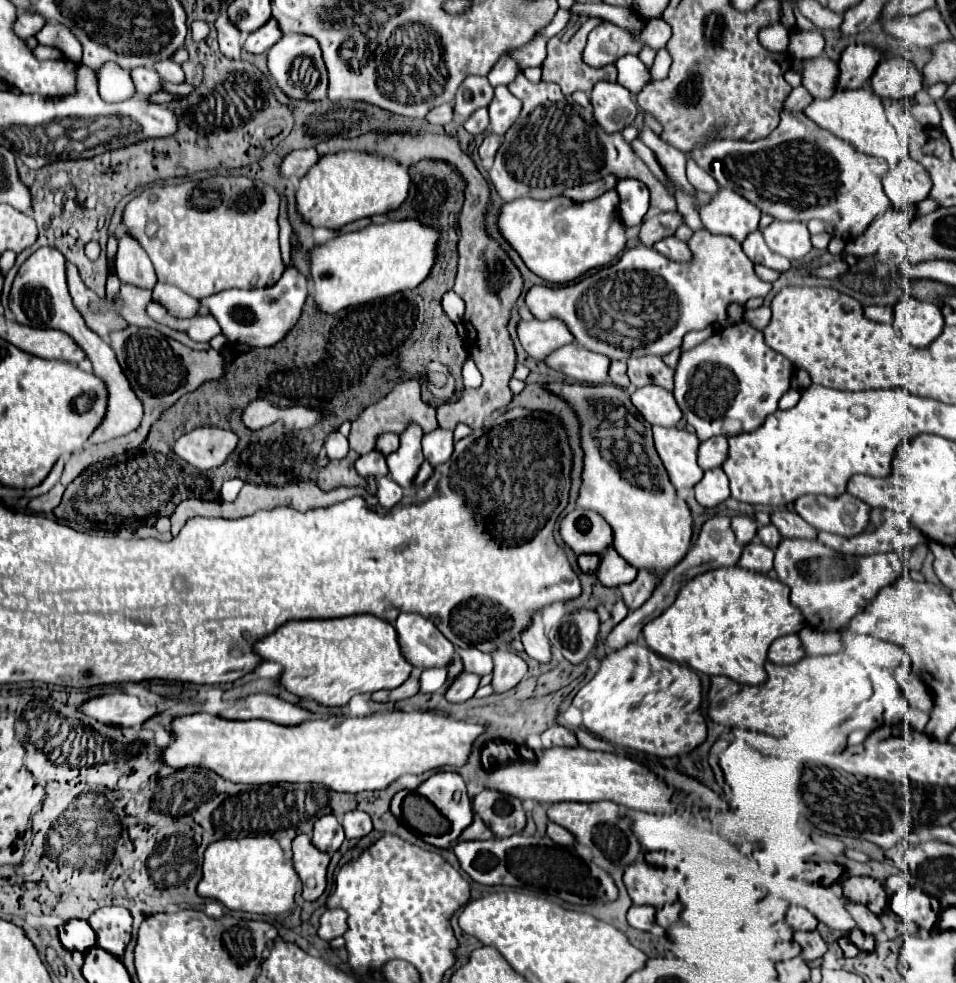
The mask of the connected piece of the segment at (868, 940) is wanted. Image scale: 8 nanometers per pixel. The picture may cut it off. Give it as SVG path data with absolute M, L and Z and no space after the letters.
M855 929L855 931L849 935L849 939L851 939L851 943L853 943L857 949L861 949L861 951L873 951L875 941L873 941L873 937L865 935L863 931Z

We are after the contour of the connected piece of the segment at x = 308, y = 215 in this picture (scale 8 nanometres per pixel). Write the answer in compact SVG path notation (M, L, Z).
M343 151L335 155L325 155L301 179L301 187L297 191L297 213L311 227L339 231L351 221L381 213L385 215L397 209L405 201L407 191L409 173L399 163L367 153Z

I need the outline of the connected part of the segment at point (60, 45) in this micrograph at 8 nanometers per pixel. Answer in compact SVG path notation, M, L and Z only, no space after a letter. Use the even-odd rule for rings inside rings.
M47 25L35 35L35 39L39 41L39 45L56 46L67 59L72 61L81 61L82 59L81 44L63 25Z

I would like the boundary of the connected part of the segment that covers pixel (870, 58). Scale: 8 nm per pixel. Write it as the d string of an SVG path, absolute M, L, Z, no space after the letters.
M849 45L841 57L843 63L837 79L837 89L841 91L865 87L881 59L881 55L873 47L865 45Z

